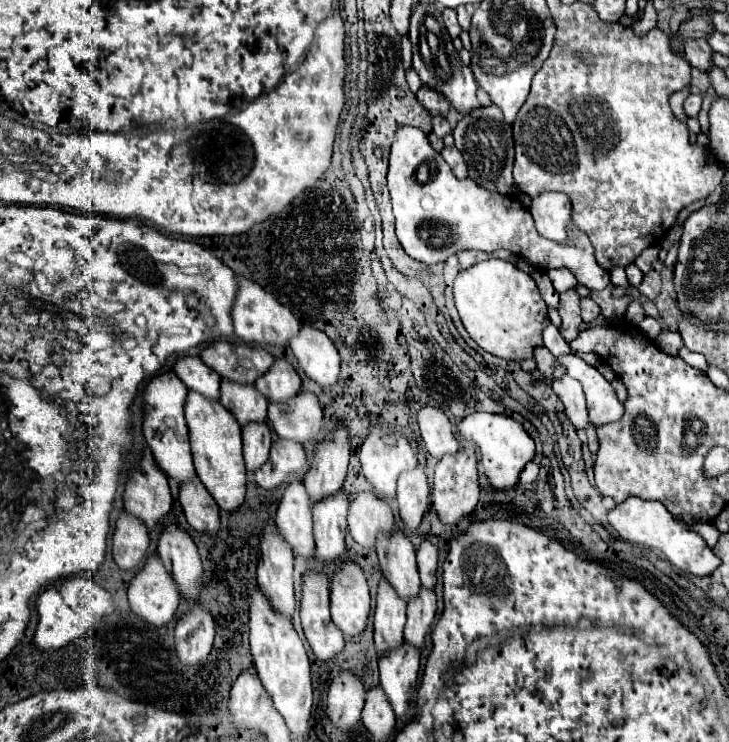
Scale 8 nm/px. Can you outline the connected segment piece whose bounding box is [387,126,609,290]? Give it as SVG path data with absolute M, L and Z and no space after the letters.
M401 126L397 130L389 156L387 186L397 220L397 238L403 250L423 264L445 262L451 254L461 250L495 252L505 248L521 258L527 258L539 270L565 266L577 276L579 284L589 290L605 290L609 286L609 272L597 264L593 246L585 232L569 226L569 230L575 232L575 238L569 238L571 242L563 244L543 238L535 230L531 212L517 196L489 194L489 190L477 186L471 178L459 180L449 170L449 164L441 158L441 154L431 148L427 136L419 128Z

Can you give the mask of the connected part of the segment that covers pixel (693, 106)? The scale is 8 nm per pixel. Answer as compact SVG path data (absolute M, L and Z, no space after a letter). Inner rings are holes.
M691 94L691 96L685 100L685 112L687 112L687 116L693 116L693 118L697 118L699 110L701 110L701 96L695 96L695 94Z

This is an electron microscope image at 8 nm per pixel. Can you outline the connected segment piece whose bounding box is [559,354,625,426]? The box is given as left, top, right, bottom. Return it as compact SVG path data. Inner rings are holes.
M575 354L559 356L559 362L567 368L567 374L583 384L583 392L587 398L587 410L589 420L593 426L603 426L609 422L615 422L625 414L623 402L619 402L613 386L601 376L601 372Z

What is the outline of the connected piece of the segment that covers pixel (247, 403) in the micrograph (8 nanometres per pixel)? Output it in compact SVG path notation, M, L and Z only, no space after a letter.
M221 380L221 396L219 396L219 402L231 410L235 414L235 418L239 420L239 424L245 424L245 422L263 422L267 418L267 402L265 398L261 398L261 394L257 394L255 386L237 386L237 382L225 382Z

